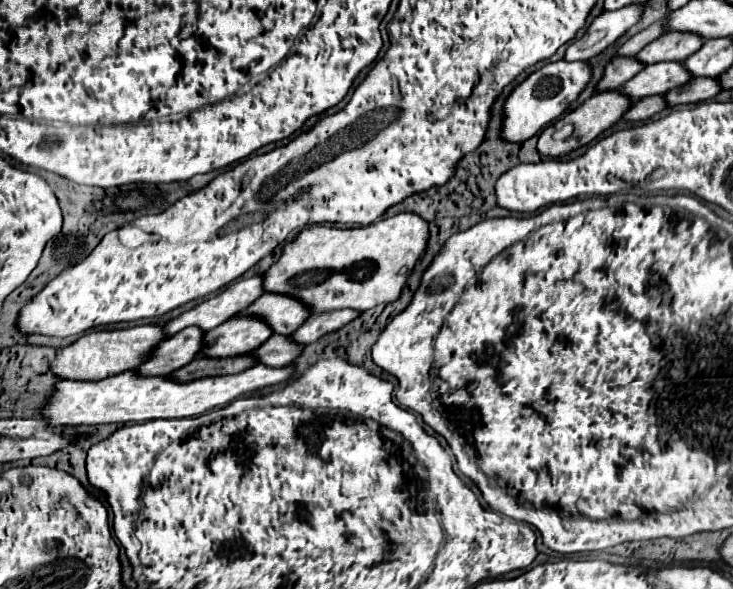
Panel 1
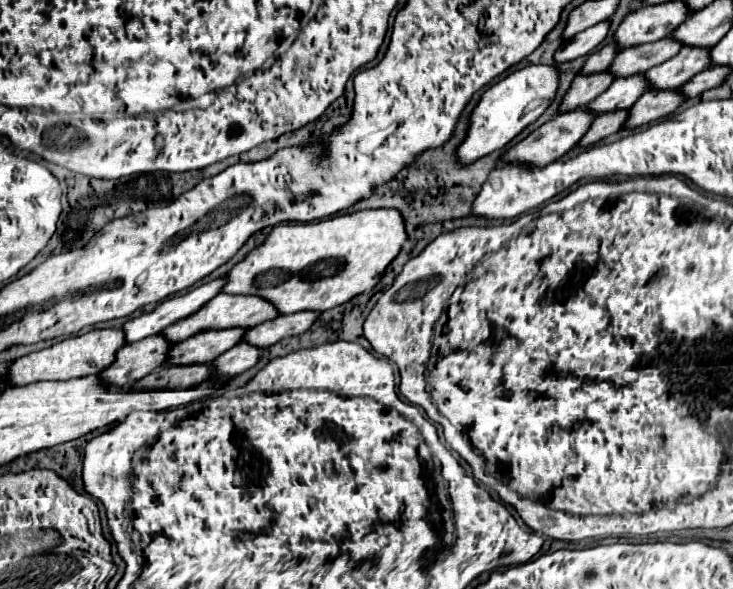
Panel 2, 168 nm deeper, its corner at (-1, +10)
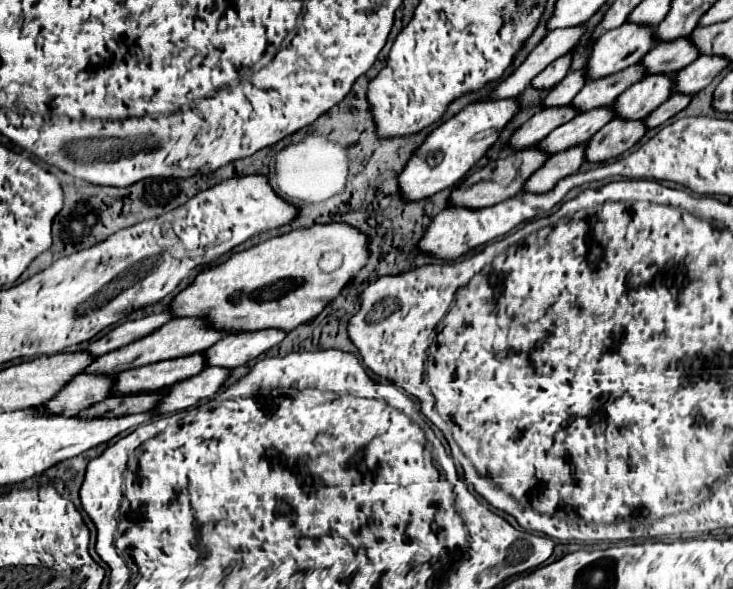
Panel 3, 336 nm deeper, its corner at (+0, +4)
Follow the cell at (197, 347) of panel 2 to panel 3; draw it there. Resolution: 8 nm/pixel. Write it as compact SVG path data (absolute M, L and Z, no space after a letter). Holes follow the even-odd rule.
M191 354L183 358L139 366L135 370L125 370L123 374L115 376L115 390L111 390L111 396L167 390L169 386L181 380L197 376L203 368L205 368L203 354Z

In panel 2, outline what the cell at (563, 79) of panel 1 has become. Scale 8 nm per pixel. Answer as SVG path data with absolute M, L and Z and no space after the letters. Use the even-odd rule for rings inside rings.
M532 64L488 88L480 104L472 112L472 126L468 130L464 144L458 148L458 160L462 164L470 164L494 150L504 148L514 136L518 136L528 124L536 122L546 112L546 108L556 98L558 84L560 72L556 66Z

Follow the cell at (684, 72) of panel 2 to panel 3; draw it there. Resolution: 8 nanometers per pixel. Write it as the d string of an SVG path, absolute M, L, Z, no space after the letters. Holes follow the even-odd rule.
M653 74L635 82L635 86L627 88L615 100L613 104L615 118L643 120L671 96L671 88L673 88L673 78L665 74Z

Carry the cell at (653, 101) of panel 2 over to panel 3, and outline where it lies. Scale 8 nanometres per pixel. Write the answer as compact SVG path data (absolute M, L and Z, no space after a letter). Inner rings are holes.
M611 120L587 142L587 162L607 162L631 150L647 132L643 120Z

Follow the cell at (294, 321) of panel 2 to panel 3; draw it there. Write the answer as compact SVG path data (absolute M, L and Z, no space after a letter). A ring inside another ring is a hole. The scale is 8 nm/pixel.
M261 330L253 334L225 336L203 354L207 354L207 366L237 368L247 364L249 360L255 360L269 348L277 346L283 338L285 338L285 332L281 330Z

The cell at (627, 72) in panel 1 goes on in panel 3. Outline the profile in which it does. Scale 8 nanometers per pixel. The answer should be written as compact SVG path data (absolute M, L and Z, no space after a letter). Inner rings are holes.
M571 106L545 108L513 132L513 136L507 140L507 148L511 148L511 150L533 148L535 142L543 140L549 132L553 132L555 128L559 128L561 124L565 124L567 120L571 120L575 116L577 116L577 112Z

